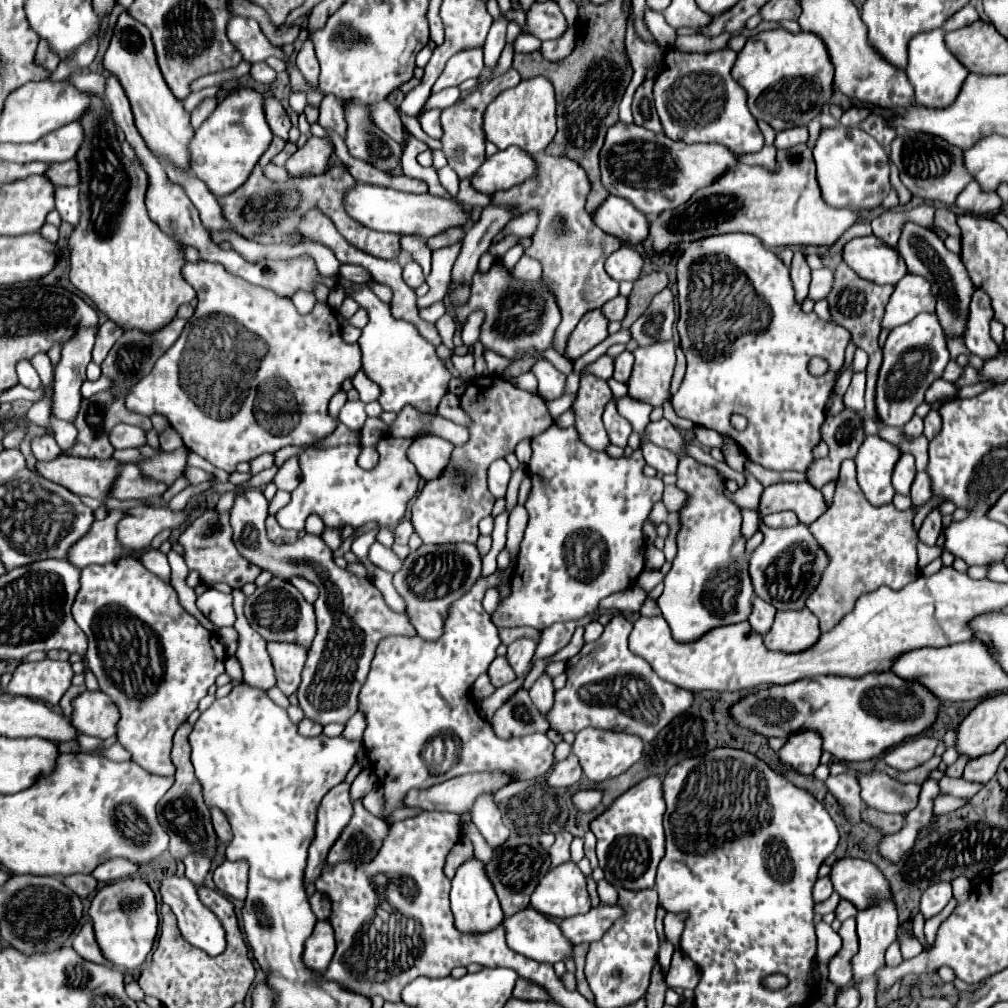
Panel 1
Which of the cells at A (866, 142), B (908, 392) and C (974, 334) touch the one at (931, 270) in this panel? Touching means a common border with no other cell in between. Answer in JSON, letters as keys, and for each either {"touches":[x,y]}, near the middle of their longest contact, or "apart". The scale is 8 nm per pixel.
{"A":"apart","B":{"touches":[940,324]},"C":{"touches":[967,312]}}

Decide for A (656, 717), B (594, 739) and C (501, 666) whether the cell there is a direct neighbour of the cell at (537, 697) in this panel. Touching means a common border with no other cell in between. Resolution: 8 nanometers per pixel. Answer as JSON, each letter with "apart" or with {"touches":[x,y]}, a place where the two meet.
{"A":{"touches":[552,703]},"B":"apart","C":"apart"}

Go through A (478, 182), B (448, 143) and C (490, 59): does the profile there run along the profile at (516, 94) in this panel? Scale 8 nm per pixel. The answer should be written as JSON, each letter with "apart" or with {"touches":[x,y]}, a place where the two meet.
{"A":{"touches":[517,147]},"B":{"touches":[489,104]},"C":"apart"}

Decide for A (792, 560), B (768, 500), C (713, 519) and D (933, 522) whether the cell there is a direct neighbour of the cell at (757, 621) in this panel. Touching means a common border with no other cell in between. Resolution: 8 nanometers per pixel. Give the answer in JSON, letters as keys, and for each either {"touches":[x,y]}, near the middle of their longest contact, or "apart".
{"A":{"touches":[766,602]},"B":"apart","C":{"touches":[752,607]},"D":"apart"}

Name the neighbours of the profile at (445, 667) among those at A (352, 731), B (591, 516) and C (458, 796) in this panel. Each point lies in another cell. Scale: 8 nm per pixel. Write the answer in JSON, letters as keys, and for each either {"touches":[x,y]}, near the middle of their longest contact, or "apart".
{"A":{"touches":[365,723]},"B":{"touches":[493,622]},"C":{"touches":[453,778]}}

